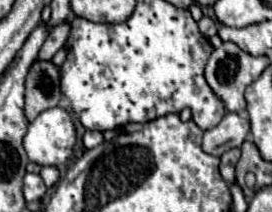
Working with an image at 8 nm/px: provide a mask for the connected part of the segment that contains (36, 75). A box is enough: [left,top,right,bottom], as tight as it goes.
[26,60,60,122]

